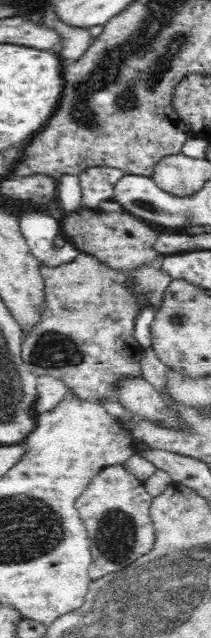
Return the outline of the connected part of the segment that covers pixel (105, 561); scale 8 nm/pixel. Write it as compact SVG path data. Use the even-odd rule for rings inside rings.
M121 464L107 466L85 487L76 500L75 507L85 525L92 549L92 563L89 565L88 576L92 581L103 578L106 574L121 570L129 563L149 552L156 542L155 527L150 517L150 506L153 497L143 487L143 481L123 468Z

